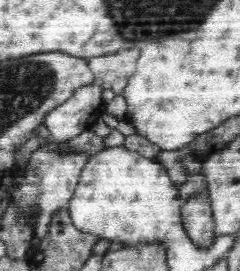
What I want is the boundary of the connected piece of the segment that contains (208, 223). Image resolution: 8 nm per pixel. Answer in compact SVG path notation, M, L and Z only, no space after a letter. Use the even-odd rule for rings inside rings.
M204 191L198 199L190 199L181 209L181 223L187 236L198 247L210 247L214 243L215 222L208 193Z

